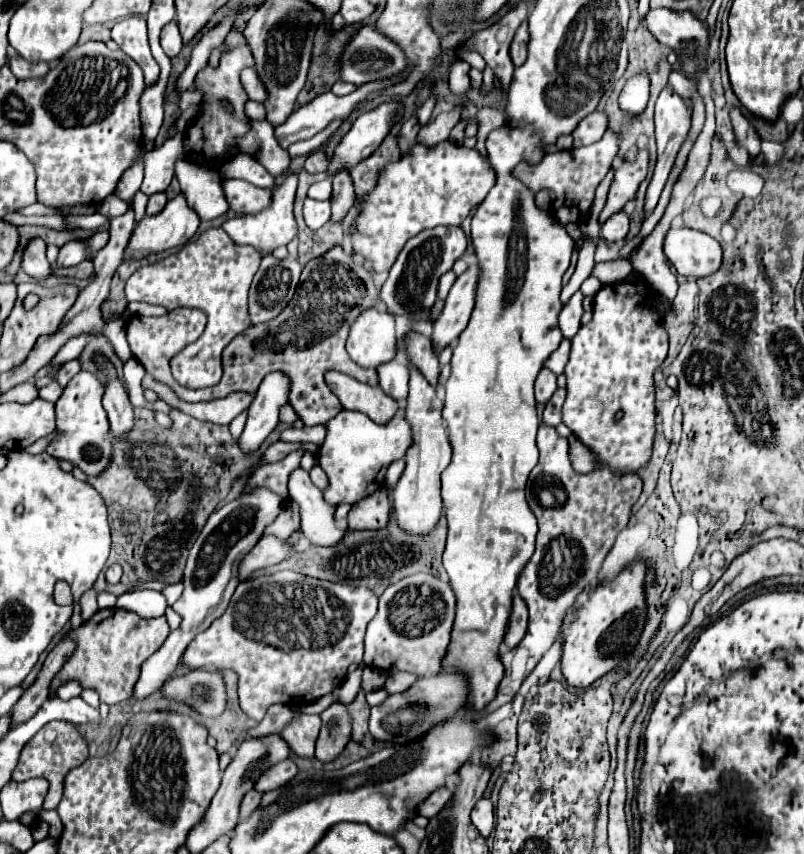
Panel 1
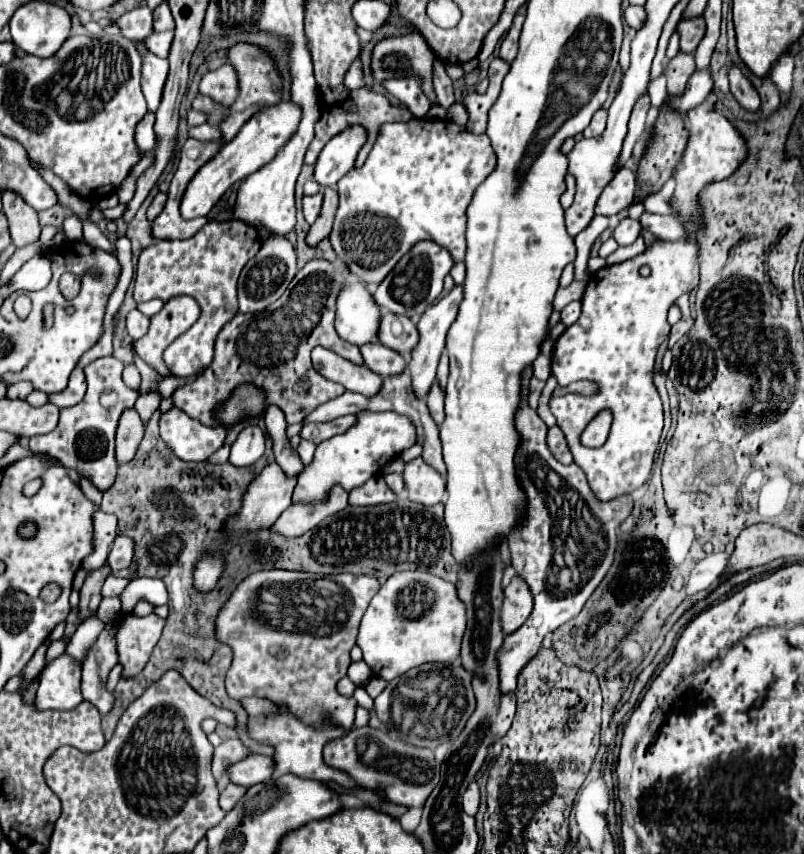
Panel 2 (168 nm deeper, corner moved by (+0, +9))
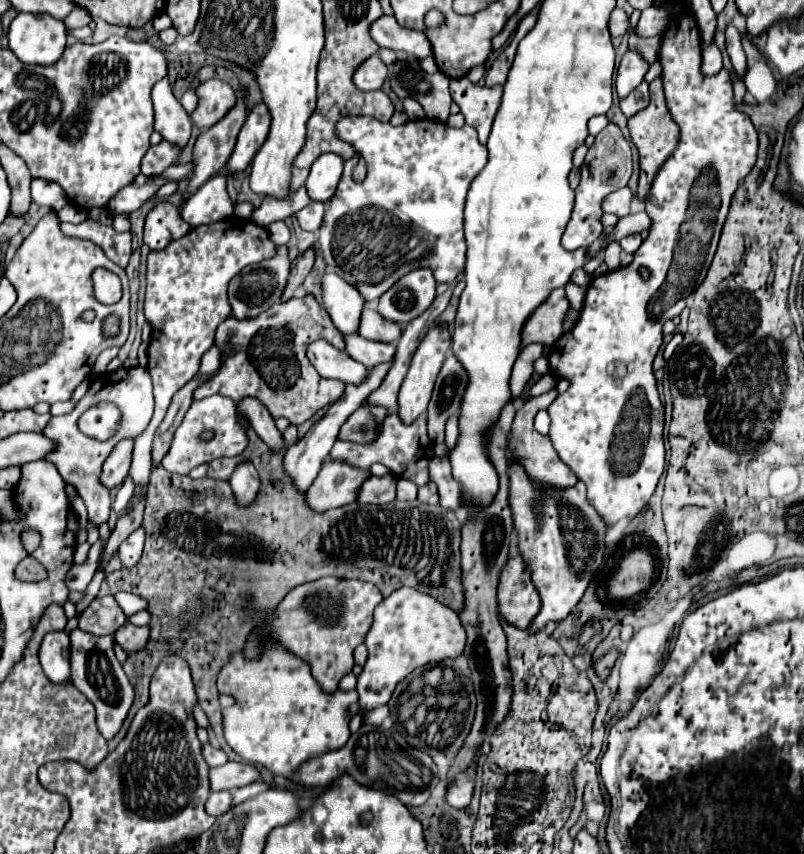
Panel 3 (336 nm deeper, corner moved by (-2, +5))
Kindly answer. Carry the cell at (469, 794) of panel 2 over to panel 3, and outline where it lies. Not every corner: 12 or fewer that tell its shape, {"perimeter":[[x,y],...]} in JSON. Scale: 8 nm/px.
{"perimeter":[[463,779],[447,787],[447,803],[465,809],[473,797],[473,783]]}

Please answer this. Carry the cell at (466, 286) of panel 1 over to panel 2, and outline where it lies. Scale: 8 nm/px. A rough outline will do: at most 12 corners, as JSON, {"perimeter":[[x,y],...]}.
{"perimeter":[[461,287],[423,313],[411,351],[413,393],[429,393]]}

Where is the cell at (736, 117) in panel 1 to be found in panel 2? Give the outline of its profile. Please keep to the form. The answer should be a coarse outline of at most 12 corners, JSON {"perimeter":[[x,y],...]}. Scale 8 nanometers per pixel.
{"perimeter":[[731,65],[729,83],[735,99],[757,111],[759,95],[739,65]]}

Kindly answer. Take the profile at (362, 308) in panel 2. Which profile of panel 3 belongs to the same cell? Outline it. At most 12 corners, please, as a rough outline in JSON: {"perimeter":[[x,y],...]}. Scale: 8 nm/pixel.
{"perimeter":[[335,273],[323,305],[341,335],[359,333],[365,299]]}

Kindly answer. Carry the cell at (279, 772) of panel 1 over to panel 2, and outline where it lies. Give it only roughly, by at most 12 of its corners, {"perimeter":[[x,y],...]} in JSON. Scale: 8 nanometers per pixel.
{"perimeter":[[247,755],[227,769],[235,785],[251,787],[271,779],[271,757]]}

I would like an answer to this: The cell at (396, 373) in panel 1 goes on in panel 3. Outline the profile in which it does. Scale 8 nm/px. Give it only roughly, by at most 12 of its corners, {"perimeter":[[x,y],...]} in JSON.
{"perimeter":[[345,337],[347,353],[373,369],[391,363],[393,343]]}

